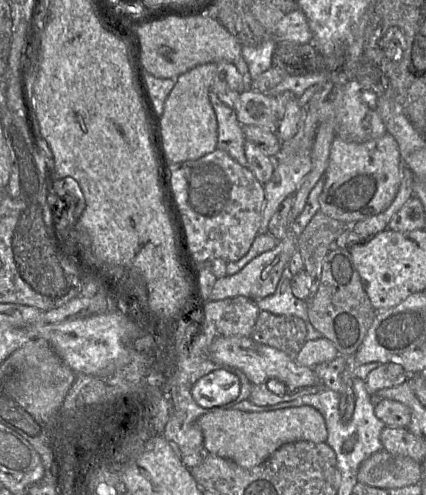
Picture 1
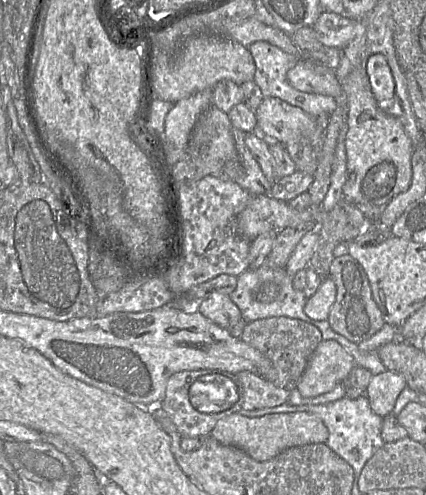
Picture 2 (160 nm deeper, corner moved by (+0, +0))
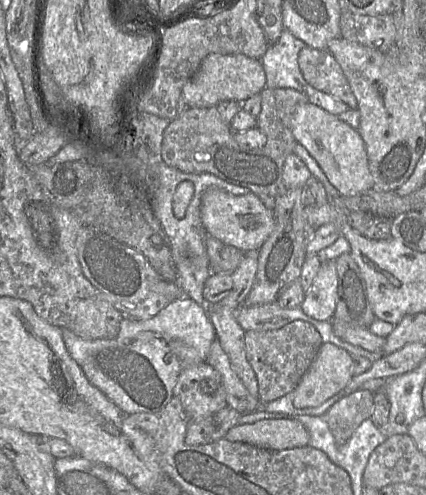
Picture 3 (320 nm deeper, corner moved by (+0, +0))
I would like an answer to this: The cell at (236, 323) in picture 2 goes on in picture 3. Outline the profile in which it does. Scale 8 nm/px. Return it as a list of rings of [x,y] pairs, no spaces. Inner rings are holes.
[[[204,301],[203,307],[208,313],[222,348],[229,357],[231,366],[249,394],[259,399],[258,382],[253,368],[246,357],[245,330],[235,317],[235,312],[228,308],[213,308]]]

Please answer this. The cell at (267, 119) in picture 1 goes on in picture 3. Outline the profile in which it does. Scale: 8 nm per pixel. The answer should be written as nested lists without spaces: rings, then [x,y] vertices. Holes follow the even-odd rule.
[[[310,102],[305,103],[293,113],[291,131],[296,142],[317,161],[340,195],[353,196],[373,188],[364,141],[357,129],[340,120],[337,115]]]

